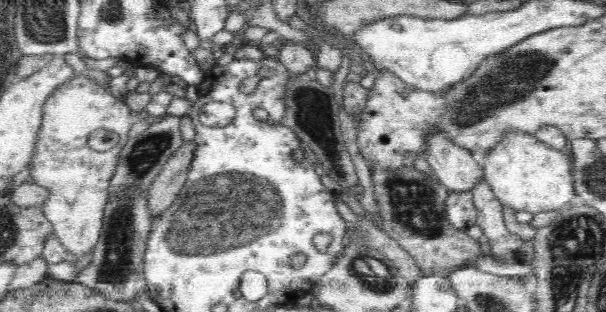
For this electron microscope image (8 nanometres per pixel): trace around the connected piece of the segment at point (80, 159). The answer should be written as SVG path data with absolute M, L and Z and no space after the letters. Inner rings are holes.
M76 73L69 81L63 82L52 91L44 102L41 115L41 129L37 136L38 140L35 142L34 154L29 162L29 174L32 176L32 182L49 190L49 195L40 205L42 212L51 222L53 232L56 233L64 249L68 251L70 258L78 261L93 250L101 235L105 206L109 201L110 178L114 176L118 166L118 156L128 142L128 132L137 117L126 105L125 100L119 100L108 91L108 88L100 87L94 80L81 73ZM98 128L118 134L119 141L113 143L110 150L98 152L88 145L88 138Z

